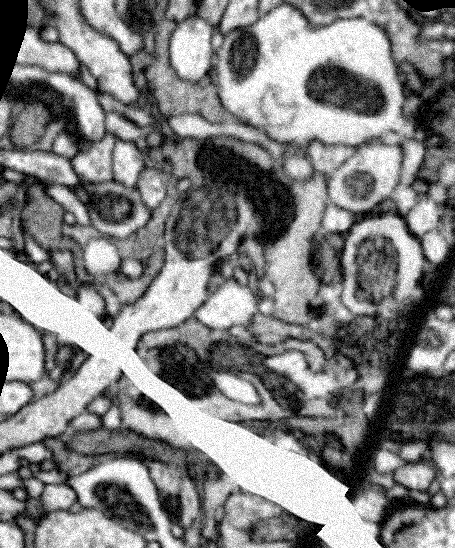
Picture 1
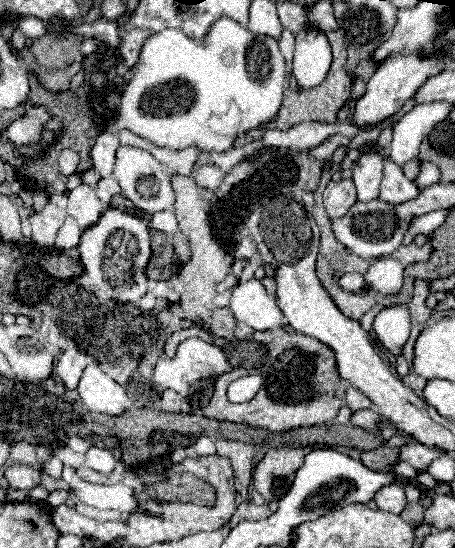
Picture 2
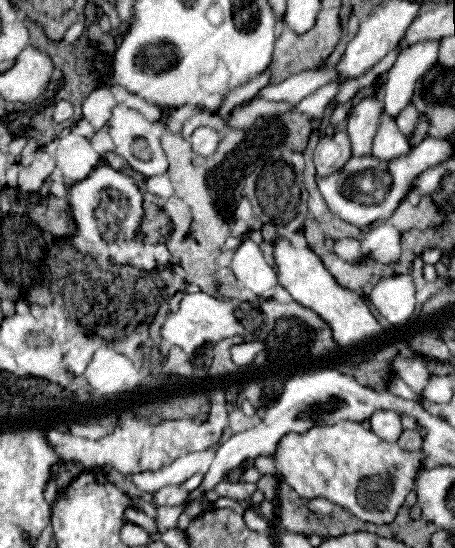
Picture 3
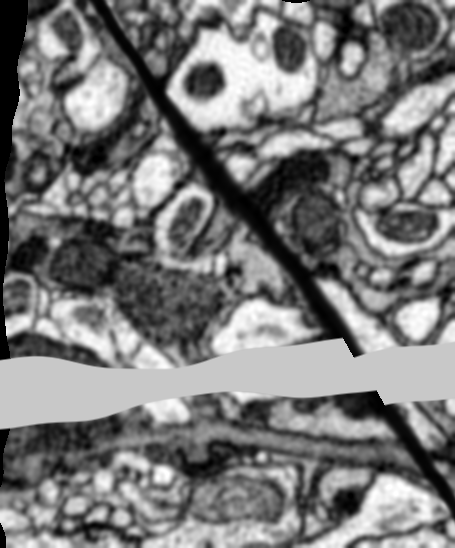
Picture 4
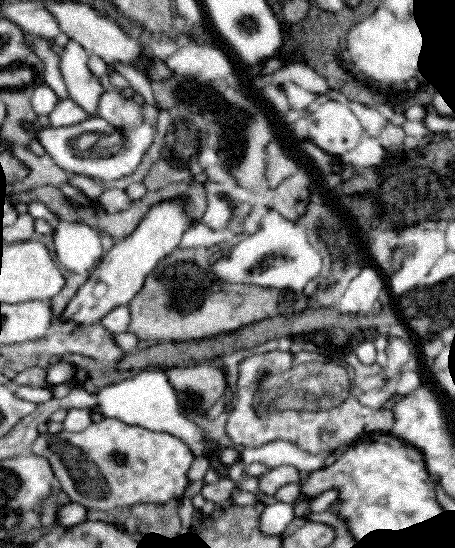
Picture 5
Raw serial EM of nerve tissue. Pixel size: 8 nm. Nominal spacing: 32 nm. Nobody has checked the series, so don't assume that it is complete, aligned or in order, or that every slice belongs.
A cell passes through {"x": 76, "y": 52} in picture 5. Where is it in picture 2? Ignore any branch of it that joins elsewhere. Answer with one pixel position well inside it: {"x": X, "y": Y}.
{"x": 367, "y": 172}

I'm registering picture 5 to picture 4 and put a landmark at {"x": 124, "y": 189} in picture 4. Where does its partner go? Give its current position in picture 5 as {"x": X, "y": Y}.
{"x": 365, "y": 127}

